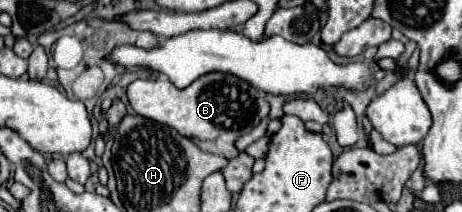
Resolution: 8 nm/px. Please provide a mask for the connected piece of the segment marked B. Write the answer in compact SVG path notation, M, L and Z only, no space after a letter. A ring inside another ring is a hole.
M219 71L201 75L183 91L179 91L169 79L165 79L163 83L157 79L135 79L127 87L127 99L137 115L173 127L181 135L189 137L199 149L225 155L227 159L233 159L237 155L233 141L239 135L249 133L261 119L269 115L269 103L263 91L255 89L251 83L235 75Z

